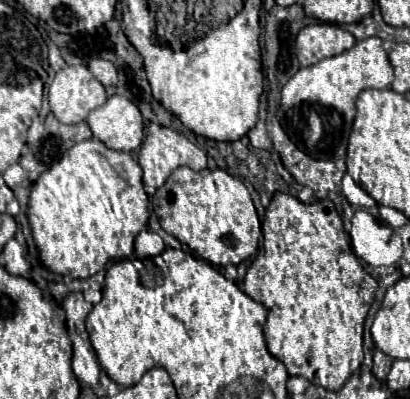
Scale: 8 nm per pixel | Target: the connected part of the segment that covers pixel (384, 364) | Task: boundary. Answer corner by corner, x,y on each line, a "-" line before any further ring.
376,350
376,352
374,352
374,368
372,368
374,376
376,376
378,380
384,380
386,374
390,372
390,366
392,366
392,358
388,358
384,352

